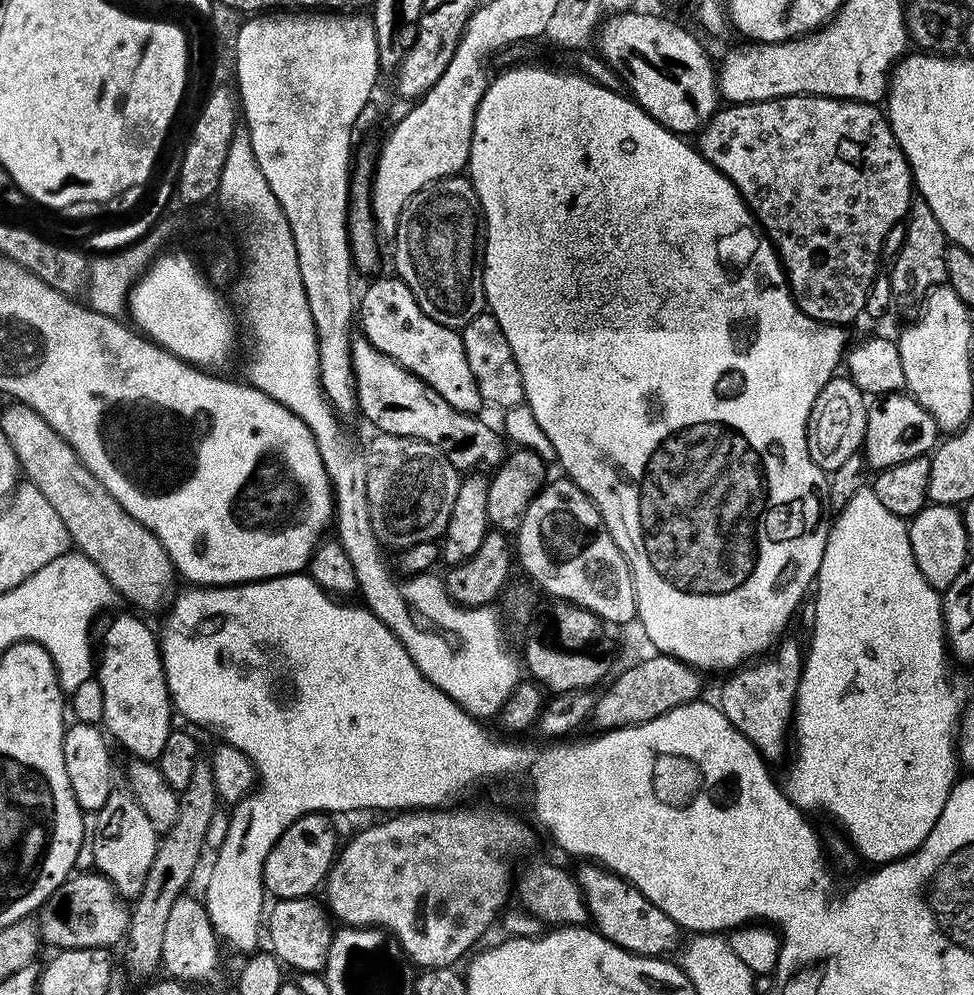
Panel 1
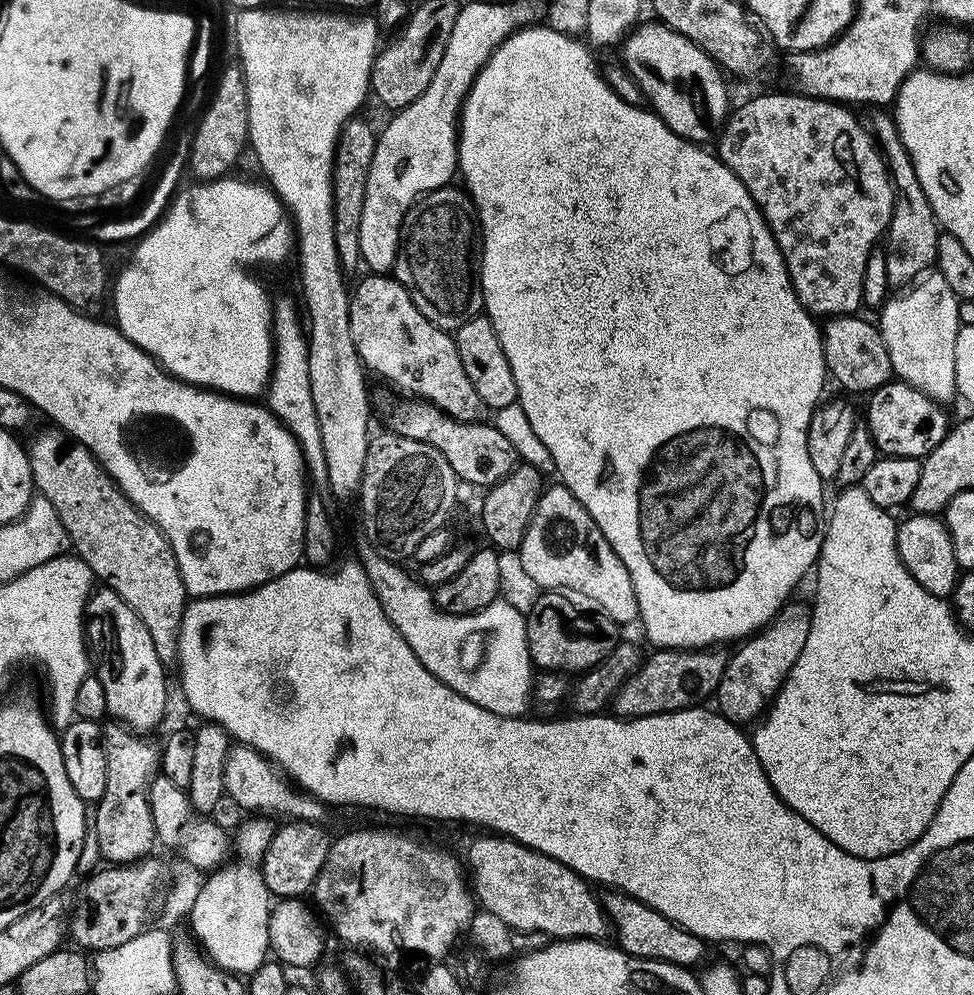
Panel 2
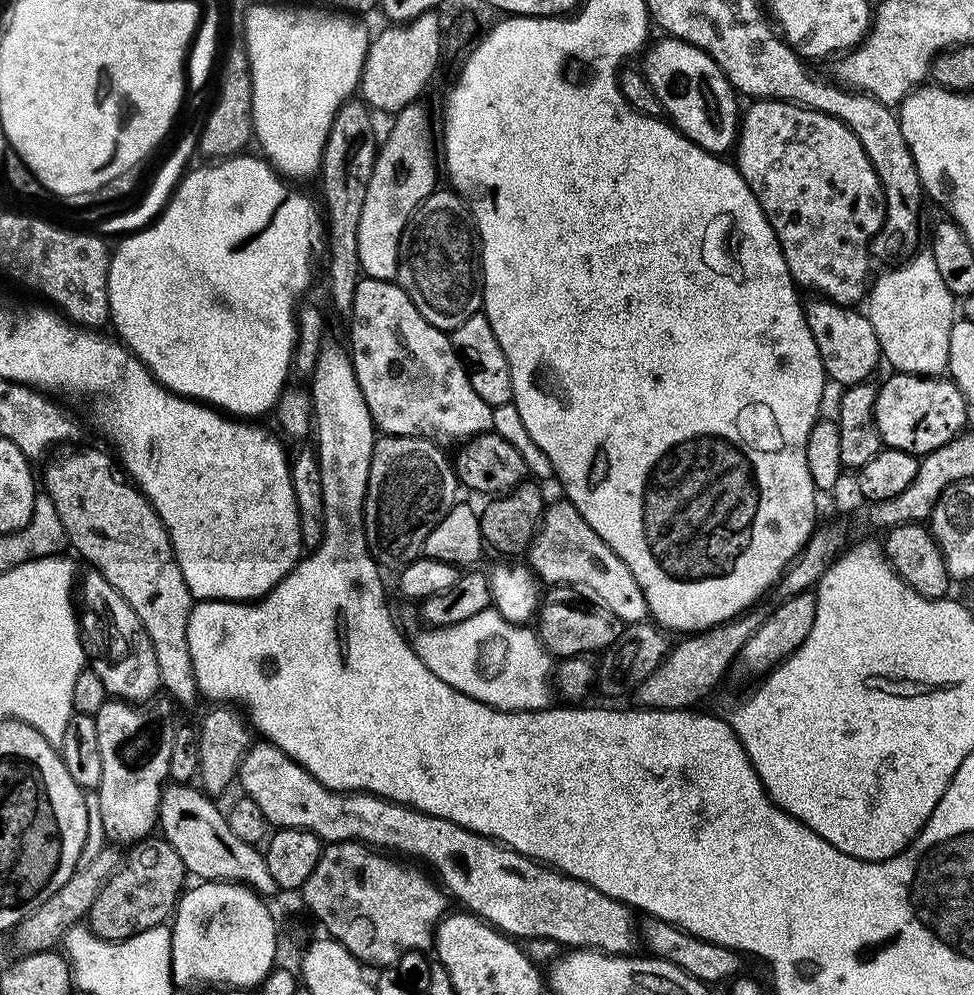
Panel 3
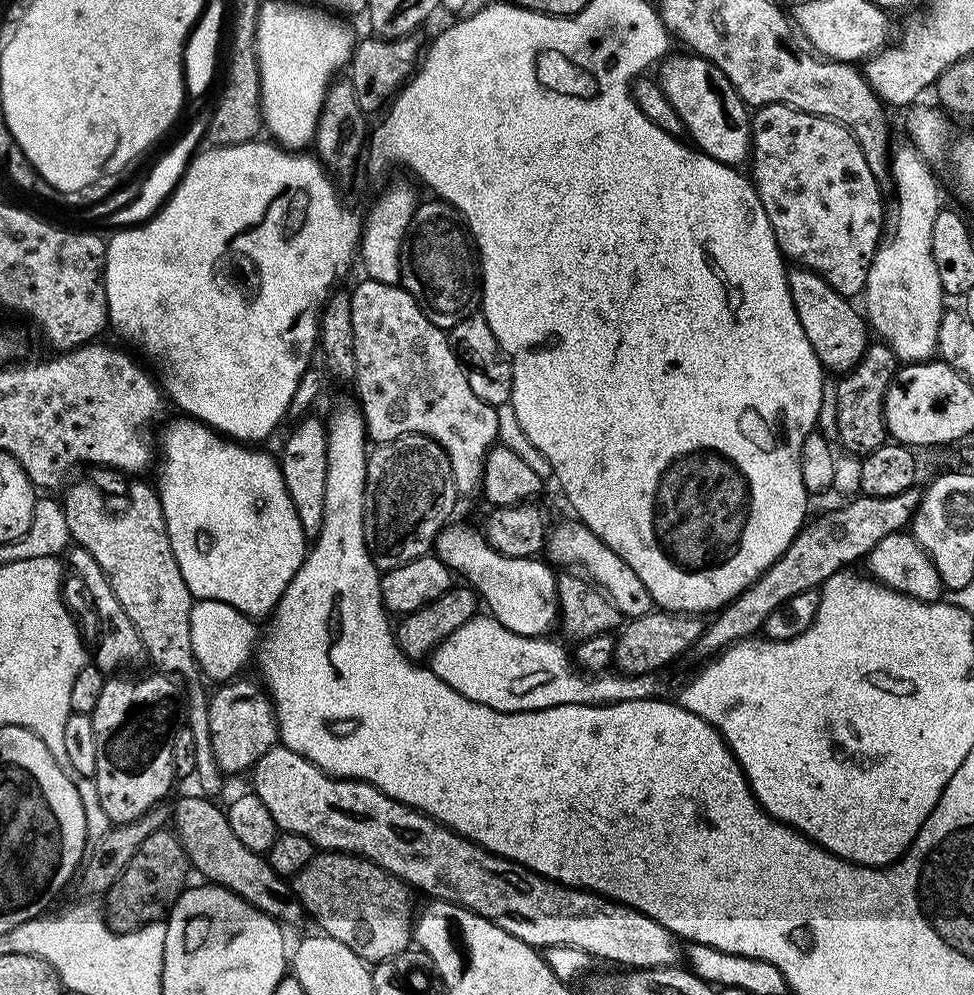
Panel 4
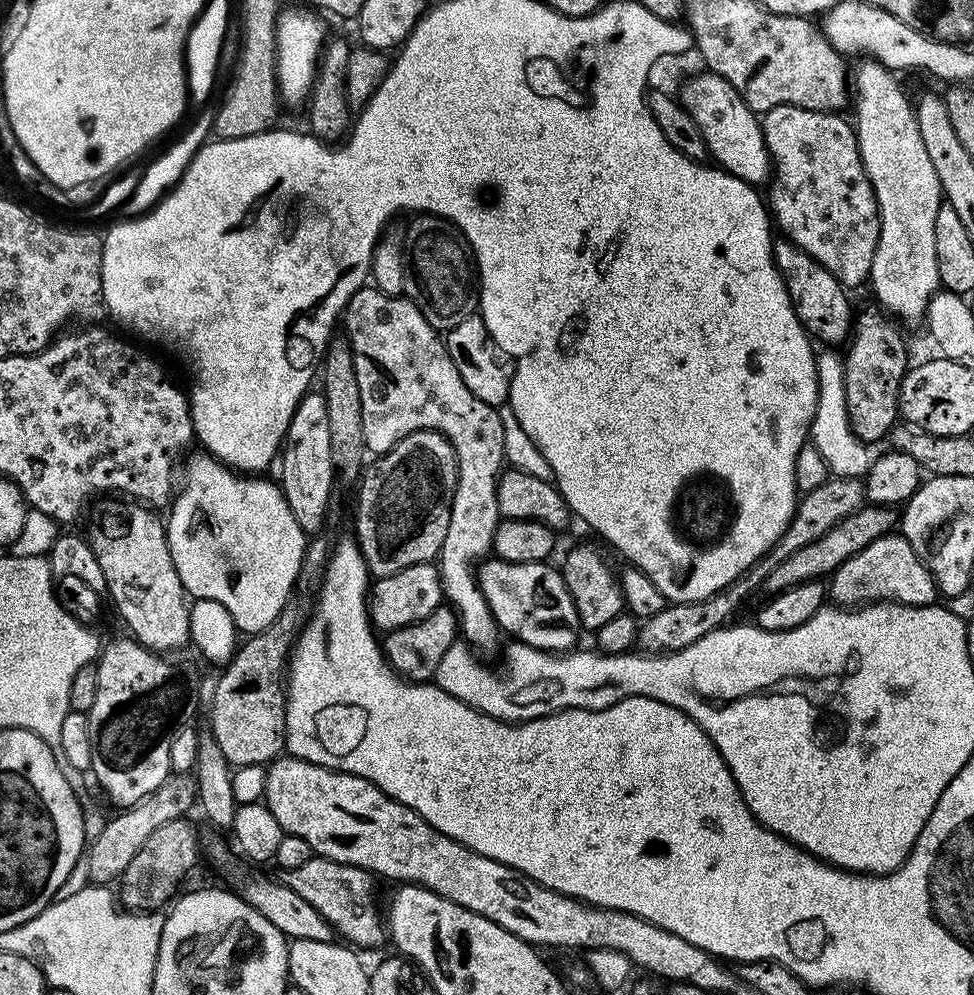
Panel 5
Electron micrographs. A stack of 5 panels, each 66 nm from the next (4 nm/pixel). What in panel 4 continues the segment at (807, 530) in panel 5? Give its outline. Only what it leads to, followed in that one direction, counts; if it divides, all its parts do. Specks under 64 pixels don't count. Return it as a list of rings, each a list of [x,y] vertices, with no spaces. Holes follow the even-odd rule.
[[[653,610],[644,617],[634,617],[619,629],[616,636],[614,664],[623,675],[646,676],[656,674],[659,668],[672,664],[683,652],[695,649],[698,638],[704,633],[705,621],[690,612]]]

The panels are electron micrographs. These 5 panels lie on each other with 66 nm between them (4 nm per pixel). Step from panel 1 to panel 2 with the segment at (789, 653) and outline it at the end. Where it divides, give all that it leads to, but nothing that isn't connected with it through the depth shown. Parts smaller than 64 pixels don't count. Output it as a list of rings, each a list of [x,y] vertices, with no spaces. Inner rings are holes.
[[[789,602],[776,613],[776,617],[769,624],[747,637],[737,647],[741,648],[729,655],[722,682],[718,682],[714,704],[717,704],[715,707],[720,715],[737,726],[745,726],[744,724],[748,723],[751,725],[759,721],[776,699],[776,694],[790,674],[794,662],[798,662],[798,654],[802,654],[803,648],[806,647],[806,638],[810,638],[811,625],[811,607],[807,603],[804,605]]]

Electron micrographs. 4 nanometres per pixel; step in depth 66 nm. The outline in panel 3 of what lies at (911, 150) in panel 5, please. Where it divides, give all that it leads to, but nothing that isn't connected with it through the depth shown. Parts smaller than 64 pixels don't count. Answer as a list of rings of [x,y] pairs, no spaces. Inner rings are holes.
[[[920,250],[897,263],[889,272],[873,279],[866,296],[866,315],[878,334],[883,359],[893,364],[896,372],[908,372],[912,376],[940,376],[947,369],[950,352],[950,332],[958,316],[958,304],[952,292],[946,290],[946,282],[938,274],[931,251]]]

